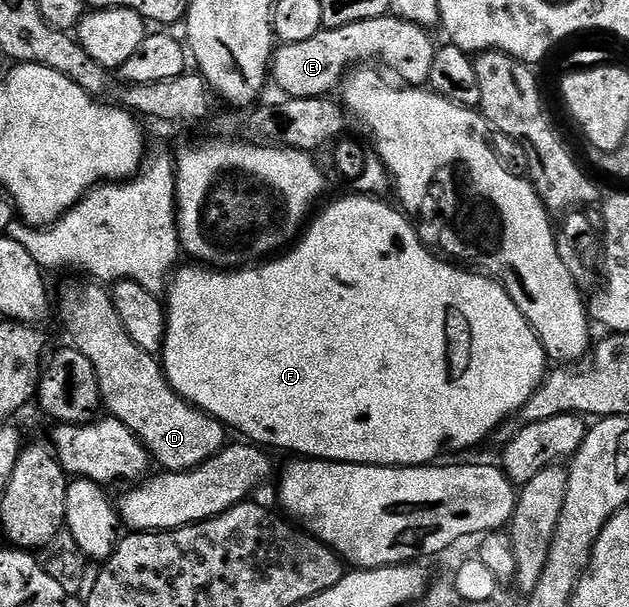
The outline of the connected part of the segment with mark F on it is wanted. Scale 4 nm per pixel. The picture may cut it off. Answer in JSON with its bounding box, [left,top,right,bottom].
[159,196,547,467]

